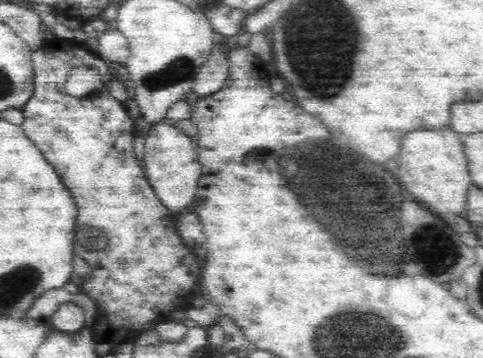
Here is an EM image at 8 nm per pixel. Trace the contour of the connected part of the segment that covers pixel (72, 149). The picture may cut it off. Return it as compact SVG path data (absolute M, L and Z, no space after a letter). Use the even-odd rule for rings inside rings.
M44 42L31 53L33 92L20 107L24 116L20 127L74 193L80 211L76 225L100 229L104 235L92 246L84 245L86 242L76 237L73 246L75 255L82 257L93 269L93 278L85 280L83 288L99 307L98 318L91 328L96 340L122 341L130 330L139 332L144 323L158 319L154 313L162 313L164 305L178 305L178 295L180 299L186 297L186 291L199 281L201 271L172 269L172 265L196 267L198 263L190 248L184 247L176 235L175 222L167 221L169 209L162 204L140 169L133 152L137 128L134 110L111 92L112 82L120 78L116 67L83 44L73 49L70 45L66 47L68 49L62 49ZM78 63L94 65L104 75L104 91L95 98L72 95L66 89L70 70Z

